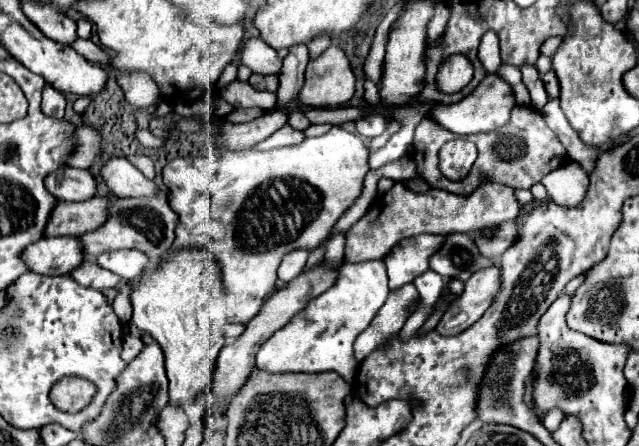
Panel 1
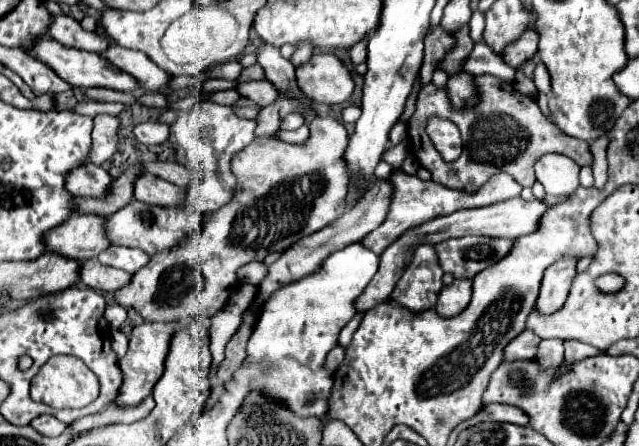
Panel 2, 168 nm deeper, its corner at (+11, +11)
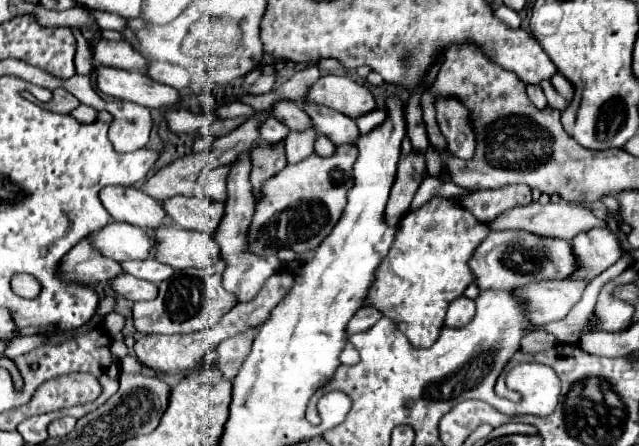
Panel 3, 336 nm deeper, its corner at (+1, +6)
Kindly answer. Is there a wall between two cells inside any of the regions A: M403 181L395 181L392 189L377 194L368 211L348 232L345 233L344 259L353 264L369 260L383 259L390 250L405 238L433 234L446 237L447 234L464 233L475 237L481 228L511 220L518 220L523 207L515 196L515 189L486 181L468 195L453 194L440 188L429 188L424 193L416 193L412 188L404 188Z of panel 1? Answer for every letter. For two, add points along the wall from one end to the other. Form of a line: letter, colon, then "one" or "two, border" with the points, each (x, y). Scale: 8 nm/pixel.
A: one

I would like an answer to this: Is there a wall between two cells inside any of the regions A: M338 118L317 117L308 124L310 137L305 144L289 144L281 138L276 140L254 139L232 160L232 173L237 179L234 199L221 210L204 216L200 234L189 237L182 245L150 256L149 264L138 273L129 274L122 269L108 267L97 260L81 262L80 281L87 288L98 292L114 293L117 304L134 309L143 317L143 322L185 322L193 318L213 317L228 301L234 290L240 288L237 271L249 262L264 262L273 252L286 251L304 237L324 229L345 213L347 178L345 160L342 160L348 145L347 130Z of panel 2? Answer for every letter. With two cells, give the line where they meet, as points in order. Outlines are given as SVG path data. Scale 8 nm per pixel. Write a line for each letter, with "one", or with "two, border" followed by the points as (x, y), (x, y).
A: two, border (132, 274), (127, 285), (113, 292)

